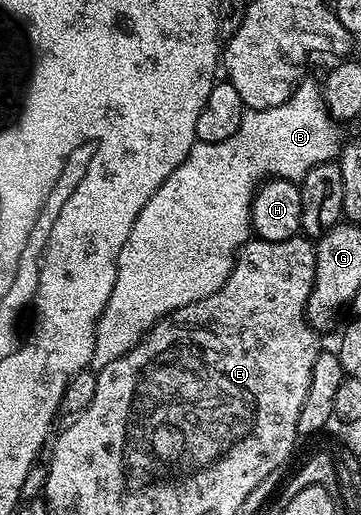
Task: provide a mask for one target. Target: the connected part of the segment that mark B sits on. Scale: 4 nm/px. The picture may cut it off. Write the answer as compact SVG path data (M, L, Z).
M304 81L285 105L260 111L244 110L241 125L237 125L237 133L233 133L233 137L216 143L196 141L185 161L181 161L181 165L169 173L161 189L149 197L145 209L141 209L133 221L133 229L129 229L129 237L117 261L113 293L109 293L109 301L95 327L90 366L98 369L109 365L109 361L117 361L117 357L135 346L160 319L193 301L201 301L201 297L209 297L209 293L217 293L230 277L239 250L252 238L251 202L260 183L268 179L298 181L313 169L313 165L338 160L345 146L339 127L340 124L327 112L320 84Z

